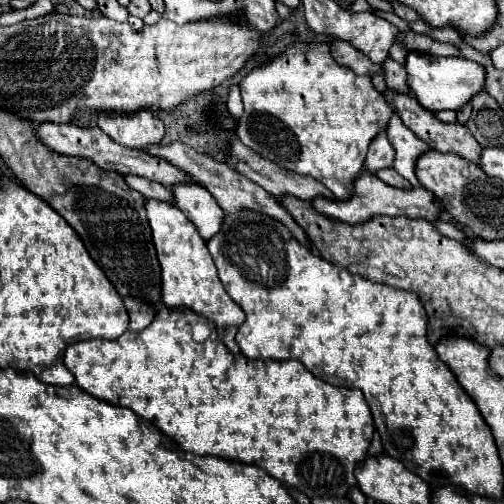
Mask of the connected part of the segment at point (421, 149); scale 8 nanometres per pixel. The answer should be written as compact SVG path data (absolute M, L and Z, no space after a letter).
M395 114L391 118L391 124L387 126L387 136L389 136L389 142L395 148L393 168L405 180L409 180L413 184L413 188L421 188L421 184L419 184L419 180L415 176L415 164L417 164L419 156L429 152L431 148L421 138L417 138L407 126L403 126L399 116L395 116Z

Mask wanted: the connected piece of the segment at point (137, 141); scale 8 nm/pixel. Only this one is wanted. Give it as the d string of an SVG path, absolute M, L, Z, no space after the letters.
M139 112L139 116L99 116L97 126L117 144L137 150L161 144L165 138L165 126L153 112Z

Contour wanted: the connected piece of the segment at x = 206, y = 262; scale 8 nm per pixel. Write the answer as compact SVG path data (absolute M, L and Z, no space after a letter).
M147 200L147 218L153 232L153 242L157 248L157 258L161 264L163 278L163 302L169 308L191 308L193 312L205 316L215 328L241 326L245 322L245 314L239 304L225 292L213 258L207 250L205 240L199 236L195 224L173 204Z

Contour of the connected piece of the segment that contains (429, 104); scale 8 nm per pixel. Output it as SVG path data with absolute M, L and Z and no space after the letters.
M409 52L405 58L405 70L407 70L407 86L411 94L419 100L419 104L431 112L441 110L459 110L463 104L467 104L477 92L483 90L485 84L485 70L477 62L471 62L461 56L449 56L439 58L431 54L419 54Z

